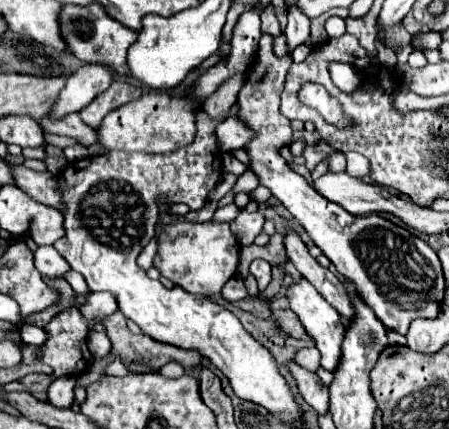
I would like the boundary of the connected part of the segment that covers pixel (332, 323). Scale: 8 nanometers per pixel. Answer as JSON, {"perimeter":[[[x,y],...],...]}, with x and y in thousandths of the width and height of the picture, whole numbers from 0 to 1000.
{"perimeter":[[[677,648],[668,657],[655,657],[655,667],[641,676],[641,699],[646,699],[650,723],[664,732],[668,751],[677,755],[682,774],[699,788],[704,811],[713,816],[713,825],[717,825],[717,858],[731,862],[731,867],[744,867],[753,858],[757,834],[762,834],[762,788],[766,788],[766,774],[771,774],[771,755],[762,751],[762,737]]]}

